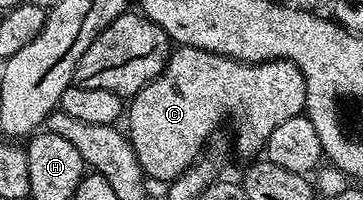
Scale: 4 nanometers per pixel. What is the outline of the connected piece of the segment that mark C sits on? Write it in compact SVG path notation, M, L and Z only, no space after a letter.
M178 46L171 53L161 74L150 81L138 94L128 102L128 118L130 114L130 130L128 137L136 152L136 160L140 164L147 179L154 178L161 184L169 184L179 178L193 162L207 149L206 141L214 134L214 129L225 118L234 117L234 130L238 135L234 138L234 146L238 154L245 160L254 160L265 151L268 136L284 120L292 120L292 116L303 113L306 108L306 85L304 76L296 64L284 60L271 62L241 62L228 56L220 56L216 52L208 52L204 48Z

